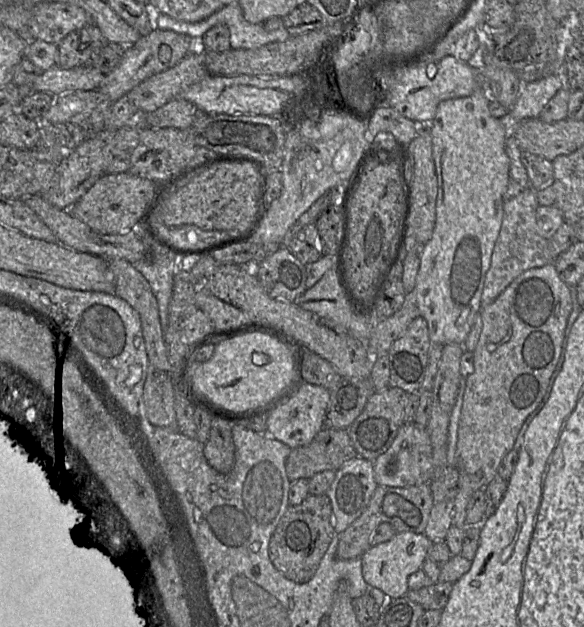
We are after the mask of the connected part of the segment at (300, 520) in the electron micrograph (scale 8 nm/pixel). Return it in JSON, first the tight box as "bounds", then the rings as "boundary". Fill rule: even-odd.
{"bounds":[270,494,335,583],"boundary":[[[309,494],[302,503],[289,505],[278,522],[270,538],[270,560],[286,578],[306,583],[315,575],[335,534],[330,498],[327,494]]]}

